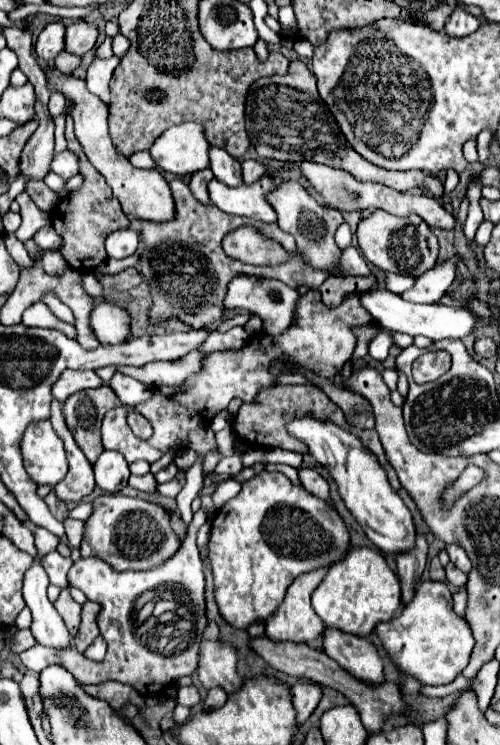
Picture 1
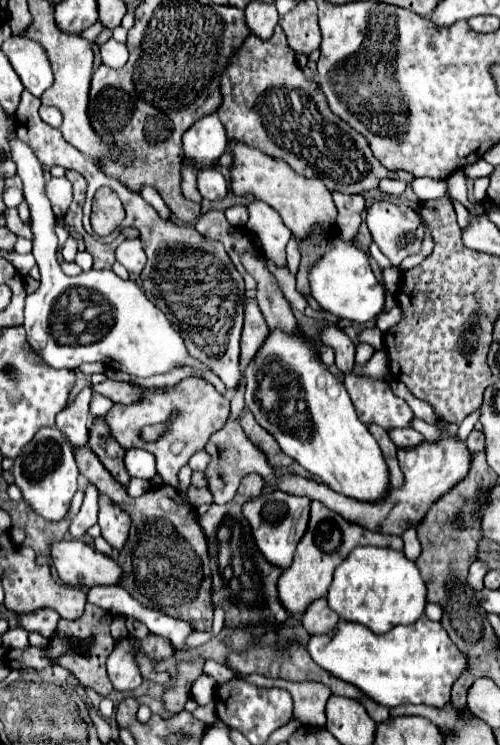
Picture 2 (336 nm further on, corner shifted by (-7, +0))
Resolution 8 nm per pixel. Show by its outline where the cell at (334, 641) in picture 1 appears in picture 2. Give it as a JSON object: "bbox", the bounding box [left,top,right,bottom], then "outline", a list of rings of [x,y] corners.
{"bbox":[302,598,340,634],"outline":[[[318,598],[304,612],[302,626],[310,634],[324,634],[324,632],[330,632],[330,628],[336,628],[338,620],[340,620],[338,614],[334,610],[330,610],[326,598]]]}

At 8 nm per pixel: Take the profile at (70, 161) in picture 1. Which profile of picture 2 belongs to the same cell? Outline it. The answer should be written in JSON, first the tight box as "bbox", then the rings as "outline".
{"bbox":[46,178,72,216],"outline":[[[52,178],[46,182],[46,194],[52,202],[52,210],[56,216],[64,216],[72,202],[72,184],[68,178]]]}

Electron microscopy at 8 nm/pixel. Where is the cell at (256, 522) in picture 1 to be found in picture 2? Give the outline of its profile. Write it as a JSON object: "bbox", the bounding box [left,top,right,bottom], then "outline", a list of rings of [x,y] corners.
{"bbox":[244,490,312,570],"outline":[[[274,490],[270,494],[256,496],[248,504],[244,504],[244,518],[248,520],[248,524],[252,528],[256,548],[260,548],[262,556],[272,566],[284,570],[284,568],[288,568],[288,564],[292,564],[296,544],[300,542],[300,536],[304,536],[304,532],[308,530],[310,502],[312,500],[306,496],[292,496],[292,494]]]}

